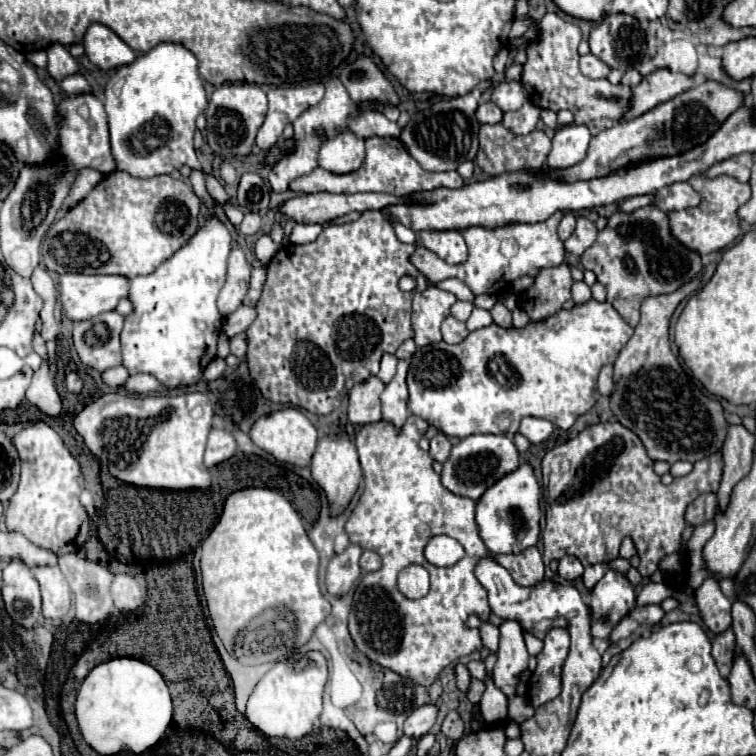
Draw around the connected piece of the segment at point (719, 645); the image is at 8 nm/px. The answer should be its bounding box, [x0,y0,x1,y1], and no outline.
[713,628,735,678]

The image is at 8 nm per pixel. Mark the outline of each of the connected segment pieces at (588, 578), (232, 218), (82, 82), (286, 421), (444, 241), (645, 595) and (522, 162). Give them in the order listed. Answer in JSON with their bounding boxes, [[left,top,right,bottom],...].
[[583,562,609,590],[221,202,243,228],[59,74,93,96],[249,408,317,466],[419,230,467,264],[637,584,673,606],[475,124,551,176]]

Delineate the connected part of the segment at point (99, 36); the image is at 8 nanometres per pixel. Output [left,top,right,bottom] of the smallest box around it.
[83,24,135,70]

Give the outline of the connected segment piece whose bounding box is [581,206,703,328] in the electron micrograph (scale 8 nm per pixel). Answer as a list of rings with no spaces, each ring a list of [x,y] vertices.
[[[645,206],[631,214],[621,212],[621,218],[609,218],[607,228],[597,234],[595,244],[581,254],[581,264],[585,270],[597,274],[597,280],[607,288],[607,300],[633,328],[639,322],[639,306],[647,296],[671,294],[703,270],[701,256],[683,248],[671,236],[667,214],[655,206]]]

